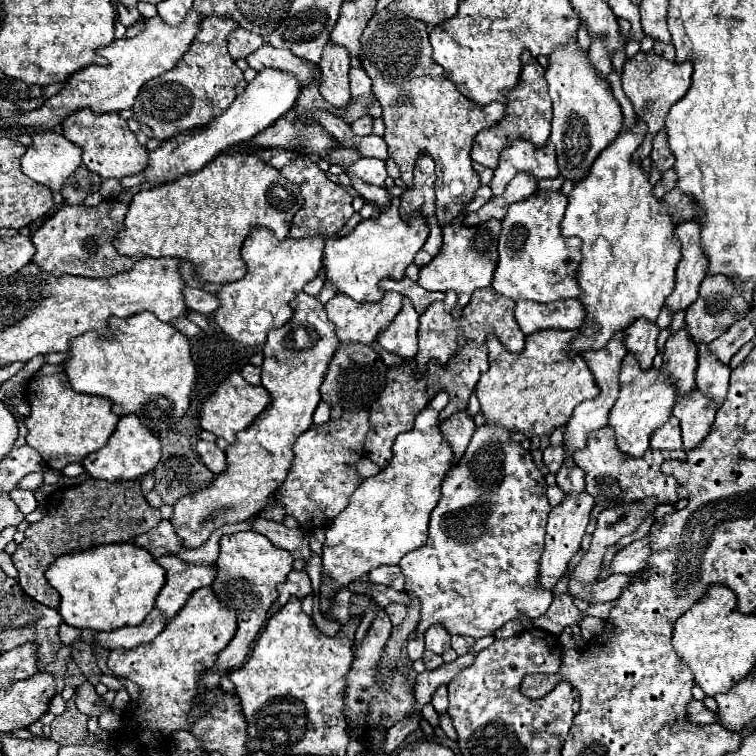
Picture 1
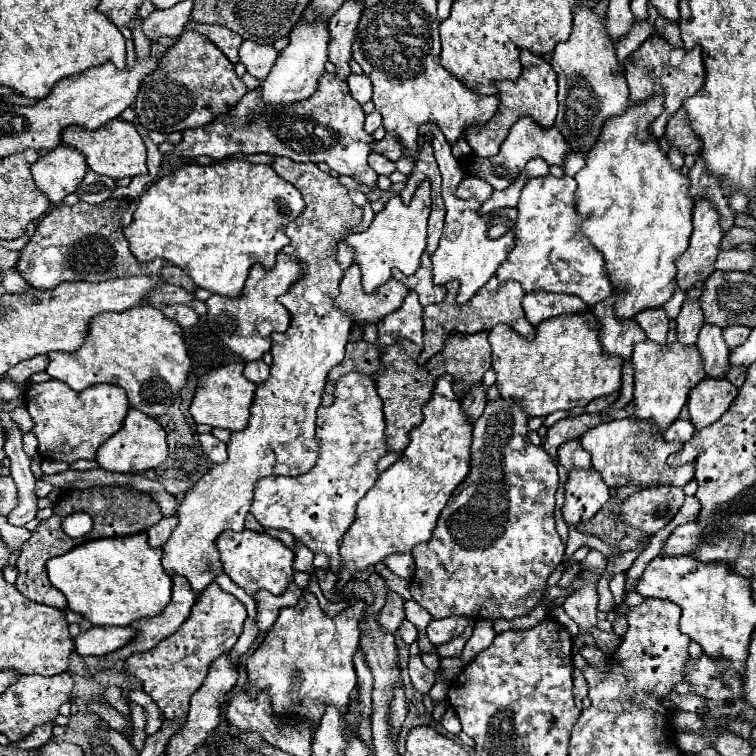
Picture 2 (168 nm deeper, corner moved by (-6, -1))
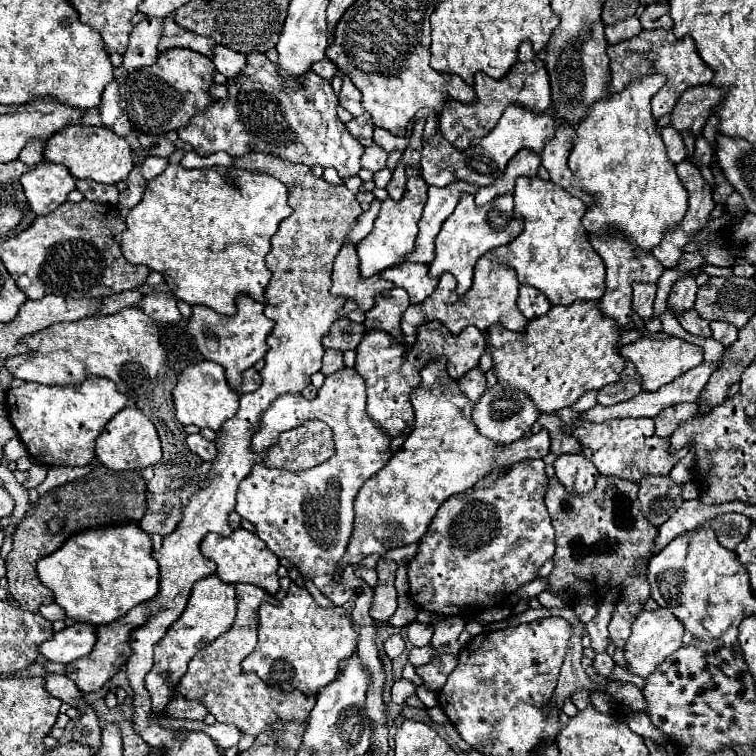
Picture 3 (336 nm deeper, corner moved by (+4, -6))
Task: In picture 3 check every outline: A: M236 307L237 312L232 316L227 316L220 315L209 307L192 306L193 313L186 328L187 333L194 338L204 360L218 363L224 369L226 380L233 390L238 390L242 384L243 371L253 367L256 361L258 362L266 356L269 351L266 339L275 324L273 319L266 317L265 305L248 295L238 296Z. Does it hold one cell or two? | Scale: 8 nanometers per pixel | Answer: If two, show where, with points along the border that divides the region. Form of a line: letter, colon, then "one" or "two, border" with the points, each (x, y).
A: one

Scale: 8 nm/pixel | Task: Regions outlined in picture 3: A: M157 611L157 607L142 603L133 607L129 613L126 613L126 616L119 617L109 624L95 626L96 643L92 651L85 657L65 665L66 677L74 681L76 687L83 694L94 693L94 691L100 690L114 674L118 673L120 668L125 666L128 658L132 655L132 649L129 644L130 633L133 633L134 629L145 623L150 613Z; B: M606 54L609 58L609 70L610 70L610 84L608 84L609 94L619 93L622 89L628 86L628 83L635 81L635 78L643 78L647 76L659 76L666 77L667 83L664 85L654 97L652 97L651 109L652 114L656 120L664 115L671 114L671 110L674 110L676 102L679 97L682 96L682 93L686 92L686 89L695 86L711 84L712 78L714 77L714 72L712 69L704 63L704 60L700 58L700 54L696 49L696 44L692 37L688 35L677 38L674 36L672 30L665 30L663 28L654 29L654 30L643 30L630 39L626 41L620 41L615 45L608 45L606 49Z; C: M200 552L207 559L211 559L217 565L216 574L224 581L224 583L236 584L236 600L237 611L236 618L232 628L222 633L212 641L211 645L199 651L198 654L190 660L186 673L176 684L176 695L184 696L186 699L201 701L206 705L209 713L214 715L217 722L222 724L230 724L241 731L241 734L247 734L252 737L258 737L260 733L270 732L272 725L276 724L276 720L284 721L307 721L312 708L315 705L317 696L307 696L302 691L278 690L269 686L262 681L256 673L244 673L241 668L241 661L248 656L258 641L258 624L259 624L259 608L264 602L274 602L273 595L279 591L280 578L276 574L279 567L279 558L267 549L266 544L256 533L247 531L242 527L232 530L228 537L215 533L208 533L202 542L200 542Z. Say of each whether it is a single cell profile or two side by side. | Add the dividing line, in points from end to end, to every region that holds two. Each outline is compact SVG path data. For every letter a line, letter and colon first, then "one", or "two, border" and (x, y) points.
A: one
B: one
C: two, border (236, 584), (238, 582), (247, 582), (260, 586), (272, 596)

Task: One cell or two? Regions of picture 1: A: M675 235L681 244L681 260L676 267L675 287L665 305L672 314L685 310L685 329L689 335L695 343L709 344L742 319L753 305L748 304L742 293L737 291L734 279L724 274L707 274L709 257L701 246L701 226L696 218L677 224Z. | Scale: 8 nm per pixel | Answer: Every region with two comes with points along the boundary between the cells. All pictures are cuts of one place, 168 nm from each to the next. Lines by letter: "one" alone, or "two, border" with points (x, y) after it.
A: two, border (707, 274), (699, 284), (696, 298), (685, 310)

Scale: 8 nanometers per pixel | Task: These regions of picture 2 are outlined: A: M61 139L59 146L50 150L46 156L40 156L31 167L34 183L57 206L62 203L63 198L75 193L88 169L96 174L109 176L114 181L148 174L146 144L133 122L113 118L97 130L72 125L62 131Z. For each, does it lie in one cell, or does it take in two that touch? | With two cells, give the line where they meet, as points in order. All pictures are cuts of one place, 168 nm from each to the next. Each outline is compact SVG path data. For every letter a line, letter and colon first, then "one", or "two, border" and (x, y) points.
A: two, border (62, 143), (66, 143), (78, 150), (84, 156), (84, 161), (89, 168)

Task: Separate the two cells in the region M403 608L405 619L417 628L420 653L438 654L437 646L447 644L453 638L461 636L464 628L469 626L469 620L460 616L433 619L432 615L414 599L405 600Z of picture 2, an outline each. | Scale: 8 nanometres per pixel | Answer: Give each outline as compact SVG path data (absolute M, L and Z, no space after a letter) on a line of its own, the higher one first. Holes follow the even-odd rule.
M414 599L405 600L403 608L405 619L408 619L417 628L417 642L420 646L420 653L438 654L437 647L428 640L427 635L428 623L433 620L432 615Z
M460 616L433 619L428 623L428 640L436 647L447 644L453 638L461 636L462 631L467 626L469 626L469 620L461 618Z

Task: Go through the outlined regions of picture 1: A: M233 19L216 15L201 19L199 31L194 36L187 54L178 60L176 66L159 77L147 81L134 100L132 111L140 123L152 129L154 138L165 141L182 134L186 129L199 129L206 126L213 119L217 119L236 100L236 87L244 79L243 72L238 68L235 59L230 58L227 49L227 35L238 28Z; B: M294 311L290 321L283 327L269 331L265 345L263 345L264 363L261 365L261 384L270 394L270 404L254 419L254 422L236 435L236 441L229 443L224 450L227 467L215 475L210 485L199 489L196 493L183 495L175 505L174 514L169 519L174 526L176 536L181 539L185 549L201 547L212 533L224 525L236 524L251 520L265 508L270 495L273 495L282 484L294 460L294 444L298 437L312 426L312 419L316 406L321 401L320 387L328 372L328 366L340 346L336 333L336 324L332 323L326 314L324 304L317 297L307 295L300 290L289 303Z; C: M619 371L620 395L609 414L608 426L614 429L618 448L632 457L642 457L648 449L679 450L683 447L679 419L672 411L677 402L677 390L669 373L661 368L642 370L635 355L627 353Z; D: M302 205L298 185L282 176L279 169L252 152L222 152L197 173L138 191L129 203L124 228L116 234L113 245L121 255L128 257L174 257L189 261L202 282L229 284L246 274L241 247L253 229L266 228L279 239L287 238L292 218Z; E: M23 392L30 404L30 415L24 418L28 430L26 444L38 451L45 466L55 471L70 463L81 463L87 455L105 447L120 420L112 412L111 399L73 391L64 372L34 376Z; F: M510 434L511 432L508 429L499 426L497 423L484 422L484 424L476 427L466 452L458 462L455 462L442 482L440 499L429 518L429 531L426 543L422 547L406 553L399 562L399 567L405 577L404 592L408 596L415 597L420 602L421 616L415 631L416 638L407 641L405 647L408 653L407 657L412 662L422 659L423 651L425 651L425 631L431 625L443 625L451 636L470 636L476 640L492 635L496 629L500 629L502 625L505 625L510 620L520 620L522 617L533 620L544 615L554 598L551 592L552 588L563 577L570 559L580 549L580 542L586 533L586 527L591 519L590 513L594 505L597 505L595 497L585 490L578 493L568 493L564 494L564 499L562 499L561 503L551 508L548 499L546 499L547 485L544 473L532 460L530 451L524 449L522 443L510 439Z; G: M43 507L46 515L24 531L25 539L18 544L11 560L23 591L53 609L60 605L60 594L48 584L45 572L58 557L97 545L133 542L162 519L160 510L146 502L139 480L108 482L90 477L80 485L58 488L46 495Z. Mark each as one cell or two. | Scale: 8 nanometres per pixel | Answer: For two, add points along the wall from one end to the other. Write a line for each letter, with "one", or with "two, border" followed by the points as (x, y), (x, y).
A: one
B: one
C: two, border (672, 416), (650, 436), (650, 447)
D: one
E: one
F: two, border (551, 508), (545, 524), (538, 574), (538, 583), (550, 590)
G: one

